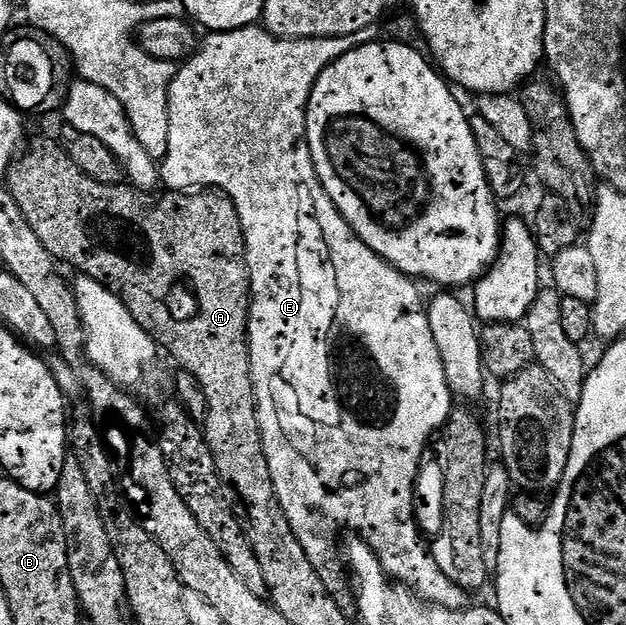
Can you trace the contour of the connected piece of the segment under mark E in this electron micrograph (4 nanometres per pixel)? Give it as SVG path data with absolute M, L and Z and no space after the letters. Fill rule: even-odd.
M253 25L250 27L239 27L236 31L218 31L215 33L205 34L202 42L197 46L196 54L191 59L181 62L179 64L174 81L170 85L170 93L168 94L168 112L170 113L170 145L168 146L168 154L164 156L162 162L159 164L160 177L163 186L170 191L188 191L189 189L215 189L223 194L228 195L238 209L238 217L242 221L242 229L244 230L244 248L248 254L248 272L250 273L250 281L252 282L252 307L248 311L248 352L250 353L250 365L252 366L252 380L254 381L254 389L256 390L256 408L258 409L258 421L260 422L260 432L262 433L262 445L266 453L266 461L270 465L270 477L274 481L274 493L278 497L278 501L282 505L282 509L286 513L286 521L290 521L290 529L294 529L294 537L298 537L298 541L302 541L302 549L306 549L306 557L310 557L310 565L314 565L314 569L318 569L318 577L322 577L322 581L326 581L326 589L330 589L330 593L334 596L343 596L344 583L346 587L346 567L338 558L338 543L336 547L336 531L332 527L349 527L352 533L355 533L364 542L370 545L372 552L380 558L380 564L384 566L384 572L391 577L395 582L404 584L412 591L415 591L425 603L436 603L440 607L450 607L453 609L460 609L465 606L466 592L458 585L454 585L454 581L450 581L450 577L446 577L446 573L442 573L442 569L438 569L438 561L434 561L429 544L424 543L424 539L420 536L420 527L416 524L416 507L412 502L416 499L416 474L420 471L420 458L424 455L424 450L428 447L428 442L443 428L448 421L448 416L454 410L454 396L451 389L448 387L446 381L446 369L442 365L442 357L438 353L438 345L434 345L434 333L430 333L430 325L428 324L428 313L426 310L425 296L420 296L420 291L415 282L409 276L403 275L396 267L391 267L388 262L382 257L378 257L378 253L374 253L374 249L370 249L370 245L366 245L354 233L354 229L350 229L350 225L342 217L342 213L338 213L338 209L334 205L334 201L330 201L330 197L326 193L324 186L320 184L318 173L314 169L314 161L310 153L310 145L308 144L308 102L312 96L312 87L316 84L316 78L321 75L338 57L342 57L346 53L350 53L354 48L360 46L362 43L369 42L370 35L368 31L359 31L358 33L350 33L349 35L339 35L338 37L326 37L325 39L280 39L276 35L272 35L265 31L263 26ZM324 519L324 523L328 527L320 527L320 522Z

